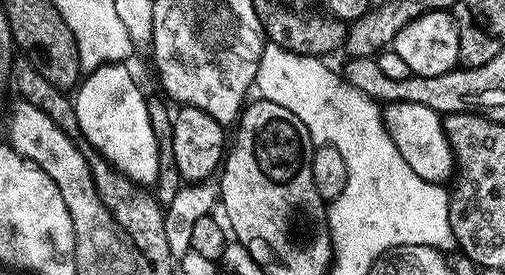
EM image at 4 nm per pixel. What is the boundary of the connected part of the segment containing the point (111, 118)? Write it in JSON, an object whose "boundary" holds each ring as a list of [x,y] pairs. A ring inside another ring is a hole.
{"boundary":[[[108,63],[96,71],[87,72],[75,88],[75,126],[82,129],[93,152],[107,166],[117,167],[132,183],[151,188],[160,178],[160,154],[154,129],[150,129],[149,100],[144,99],[136,79],[124,63]]]}

